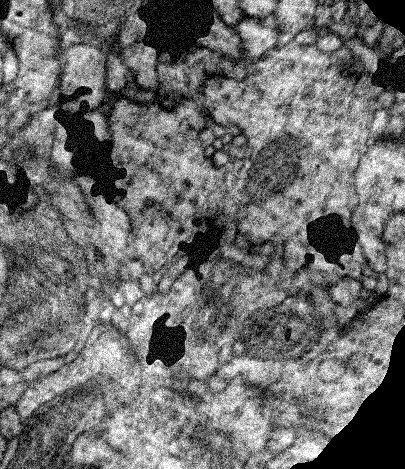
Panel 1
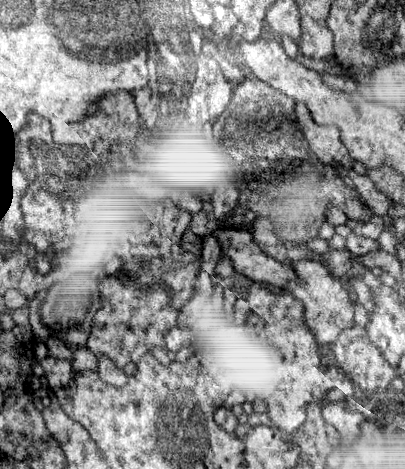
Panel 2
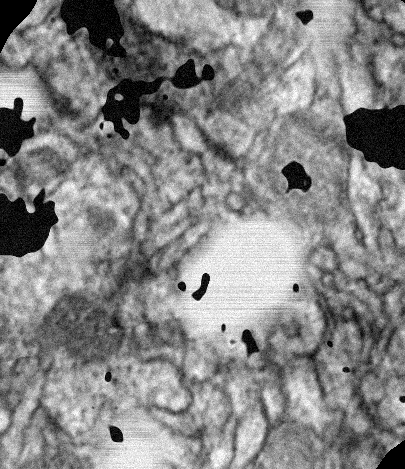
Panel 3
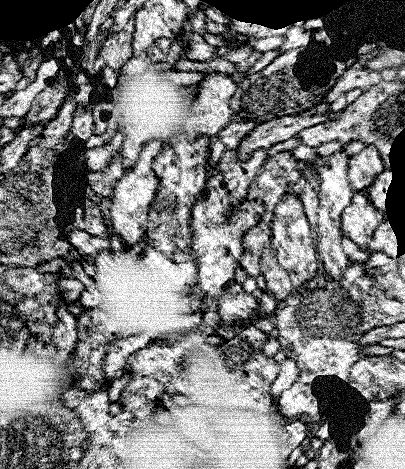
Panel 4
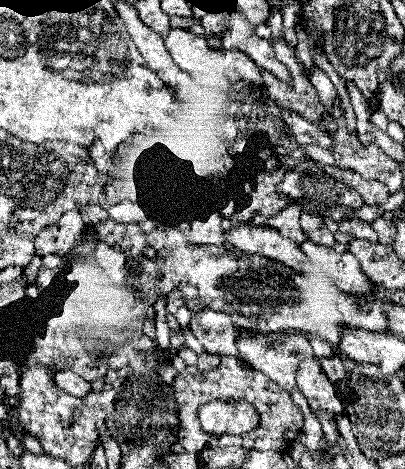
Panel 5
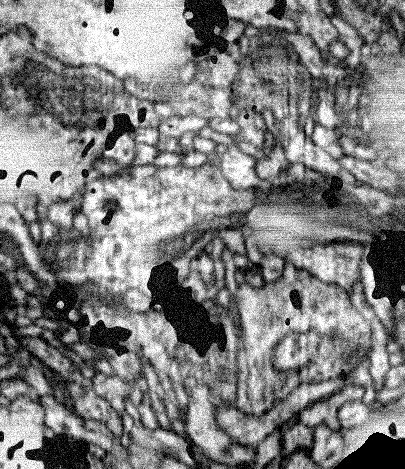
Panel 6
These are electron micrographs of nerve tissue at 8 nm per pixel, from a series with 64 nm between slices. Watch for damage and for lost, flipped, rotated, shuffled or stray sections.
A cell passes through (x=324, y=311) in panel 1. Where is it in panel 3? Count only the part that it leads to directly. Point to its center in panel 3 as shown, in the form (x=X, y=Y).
(x=9, y=184)

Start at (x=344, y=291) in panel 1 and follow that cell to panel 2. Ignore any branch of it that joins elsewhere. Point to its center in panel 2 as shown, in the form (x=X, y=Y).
(x=58, y=373)

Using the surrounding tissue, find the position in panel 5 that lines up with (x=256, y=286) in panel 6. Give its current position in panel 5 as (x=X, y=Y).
(x=194, y=371)

